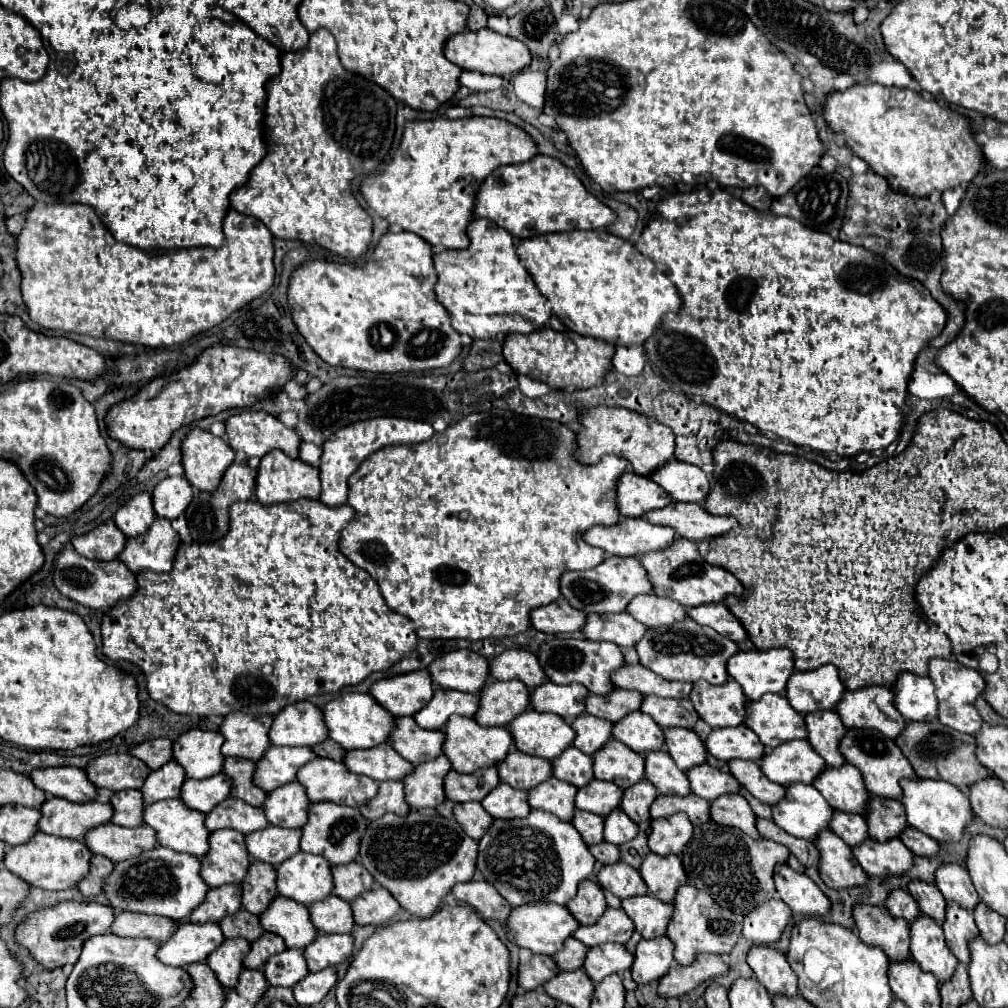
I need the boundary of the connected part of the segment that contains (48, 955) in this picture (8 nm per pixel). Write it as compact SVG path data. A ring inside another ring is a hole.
M64 901L56 907L40 909L18 927L16 939L24 947L30 949L34 959L44 967L44 969L56 969L64 965L72 965L78 961L82 953L82 943L90 939L92 935L108 933L114 921L114 909L108 905L100 905L96 901L84 903L84 901Z

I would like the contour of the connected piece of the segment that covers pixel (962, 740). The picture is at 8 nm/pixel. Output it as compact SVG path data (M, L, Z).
M940 721L908 723L906 731L896 739L896 745L902 749L904 757L910 761L910 765L922 779L944 779L968 793L968 785L974 785L984 777L992 777L992 773L988 773L988 769L984 769L984 765L976 761L974 735L956 733L956 729L948 729L946 725L940 725Z

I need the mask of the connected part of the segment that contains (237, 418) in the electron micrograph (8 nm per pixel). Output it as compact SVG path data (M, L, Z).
M242 411L226 421L226 433L228 433L228 443L232 445L234 451L242 451L248 457L264 457L264 453L270 453L274 449L282 449L288 457L298 459L300 457L300 445L302 439L294 429L288 429L280 419L266 411Z

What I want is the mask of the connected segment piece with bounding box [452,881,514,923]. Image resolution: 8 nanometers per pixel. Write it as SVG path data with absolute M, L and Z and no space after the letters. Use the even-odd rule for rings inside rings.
M468 881L468 883L458 883L452 889L454 897L462 903L468 903L474 907L484 919L494 919L504 923L508 913L512 913L512 905L500 897L494 885L488 885L488 881Z

